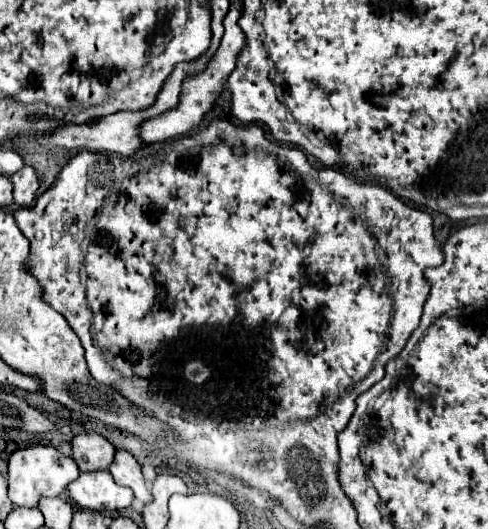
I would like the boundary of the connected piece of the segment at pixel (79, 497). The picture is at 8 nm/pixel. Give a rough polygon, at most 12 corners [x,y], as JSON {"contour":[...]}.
{"contour":[[107,470],[81,472],[67,486],[77,506],[127,508],[133,492]]}

